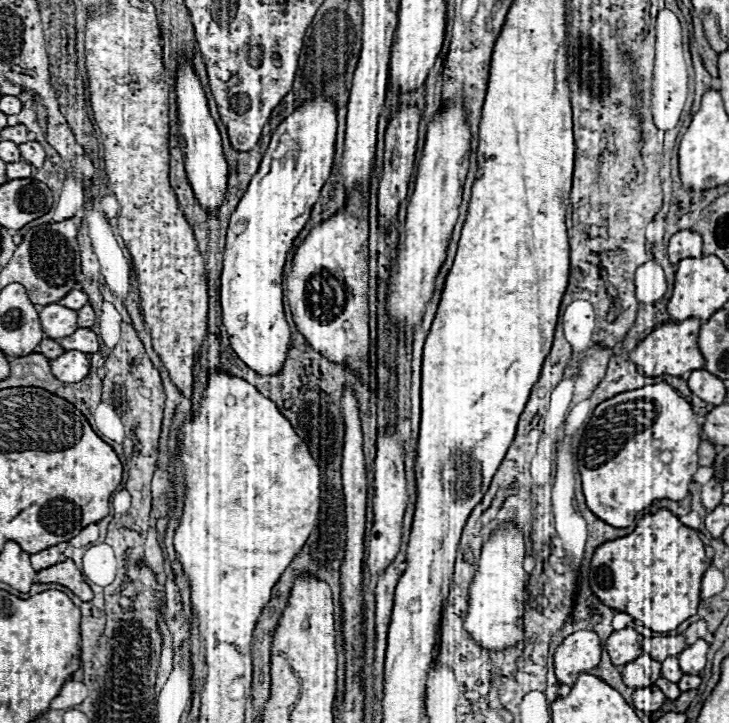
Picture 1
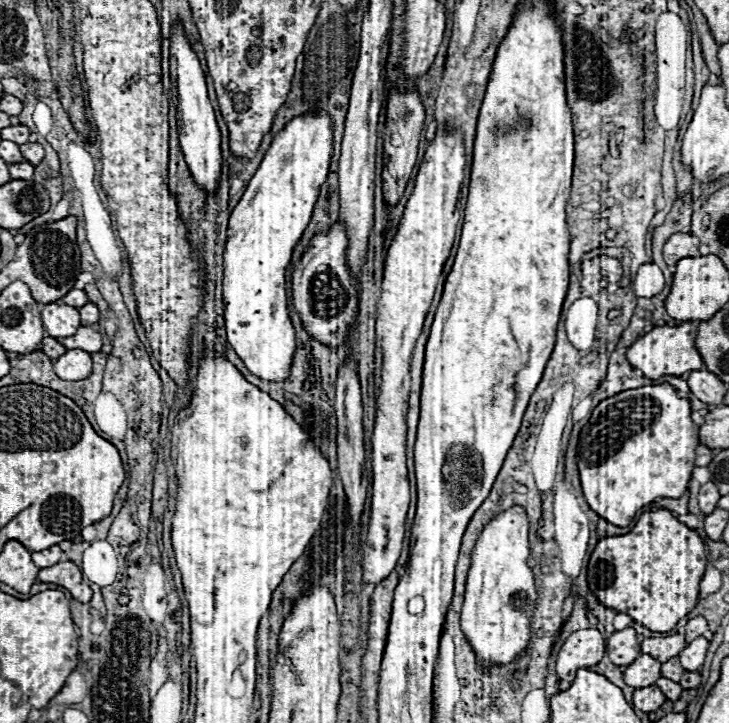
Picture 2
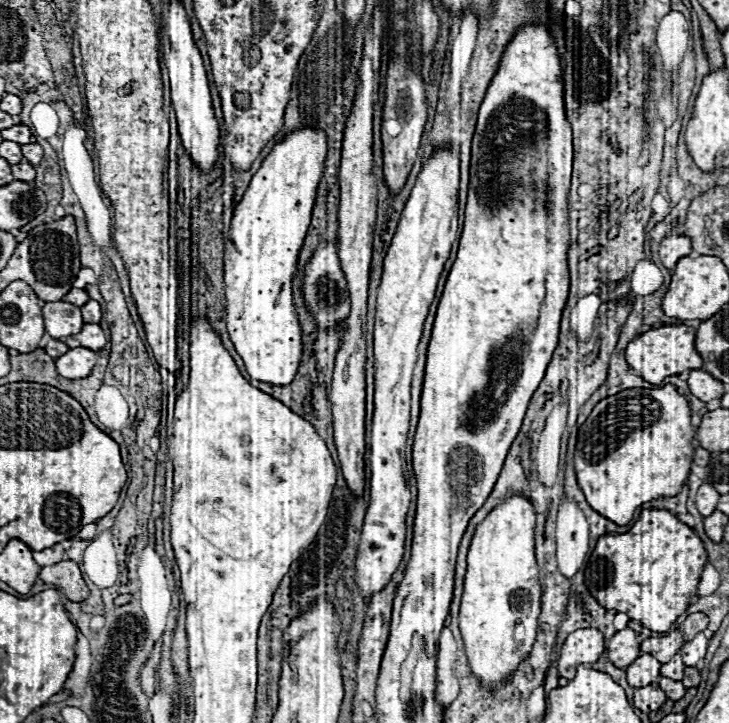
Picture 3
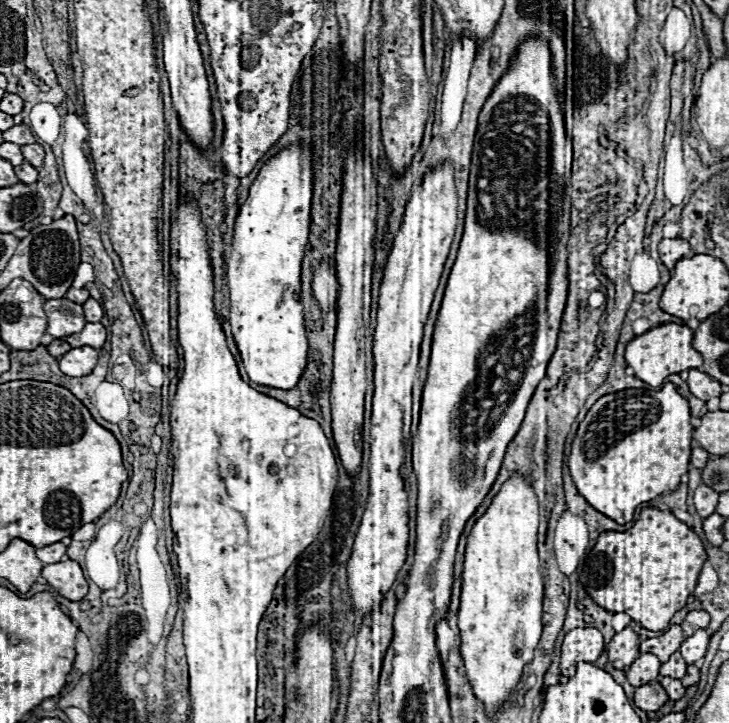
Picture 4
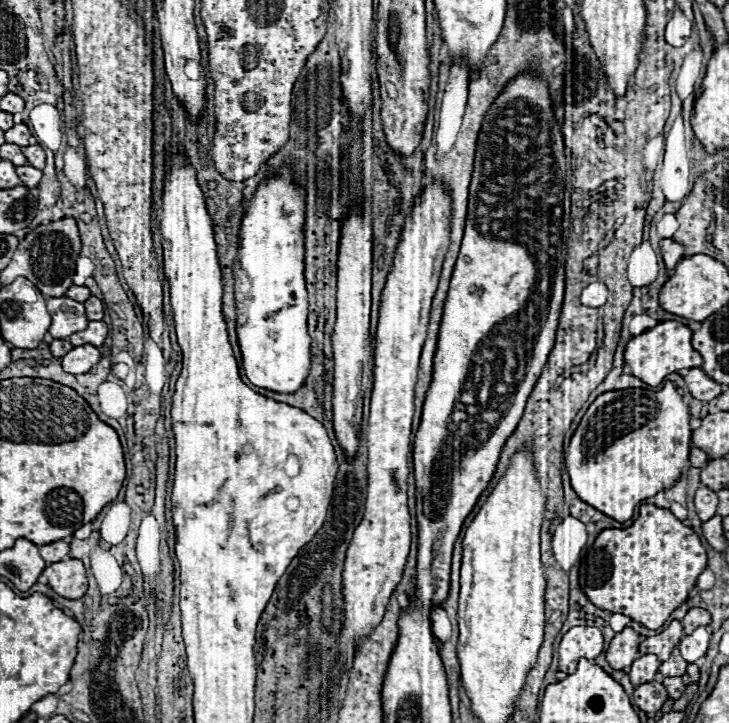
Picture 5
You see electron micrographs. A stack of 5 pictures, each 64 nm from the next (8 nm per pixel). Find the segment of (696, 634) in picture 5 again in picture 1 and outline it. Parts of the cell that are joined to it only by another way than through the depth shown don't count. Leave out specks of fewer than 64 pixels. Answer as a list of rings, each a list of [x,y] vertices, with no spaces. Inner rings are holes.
[[[696,640],[694,644],[690,644],[684,652],[680,652],[678,660],[680,660],[680,668],[684,672],[696,672],[700,674],[704,664],[706,664],[706,652],[708,652],[708,642],[706,640]]]

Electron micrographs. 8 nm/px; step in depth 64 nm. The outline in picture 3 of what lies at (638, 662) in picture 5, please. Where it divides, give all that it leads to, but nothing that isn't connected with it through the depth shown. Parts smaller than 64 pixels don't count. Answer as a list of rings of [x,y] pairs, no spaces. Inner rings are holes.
[[[640,654],[628,668],[628,684],[632,684],[634,688],[642,688],[648,686],[652,682],[656,682],[660,678],[660,662],[652,656],[652,654]]]

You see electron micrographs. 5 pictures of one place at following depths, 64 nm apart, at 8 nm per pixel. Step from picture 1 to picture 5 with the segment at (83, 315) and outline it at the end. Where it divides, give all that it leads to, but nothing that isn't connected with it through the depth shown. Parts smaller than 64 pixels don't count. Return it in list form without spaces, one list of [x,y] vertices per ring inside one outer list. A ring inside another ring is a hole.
[[[90,296],[90,298],[84,302],[84,306],[86,306],[86,316],[88,316],[90,320],[100,320],[100,318],[104,316],[104,304],[102,304],[96,296]]]

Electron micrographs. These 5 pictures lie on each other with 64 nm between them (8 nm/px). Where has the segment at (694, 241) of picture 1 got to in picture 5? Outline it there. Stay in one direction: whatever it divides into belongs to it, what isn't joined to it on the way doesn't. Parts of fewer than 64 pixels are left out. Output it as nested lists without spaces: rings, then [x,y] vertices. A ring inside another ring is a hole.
[[[666,238],[660,242],[660,250],[662,250],[662,256],[664,256],[664,264],[668,270],[674,270],[676,264],[684,258],[684,246]]]

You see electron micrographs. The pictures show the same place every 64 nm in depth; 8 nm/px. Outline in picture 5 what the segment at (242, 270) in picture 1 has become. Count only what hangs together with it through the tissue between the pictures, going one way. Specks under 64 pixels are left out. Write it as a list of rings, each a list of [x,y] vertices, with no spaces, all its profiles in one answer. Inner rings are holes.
[[[286,168],[276,178],[264,180],[248,206],[242,228],[240,248],[234,262],[234,300],[236,300],[236,332],[242,348],[242,364],[248,380],[278,394],[294,394],[310,374],[310,336],[308,336],[308,294],[304,286],[304,208],[306,190],[292,182]]]

